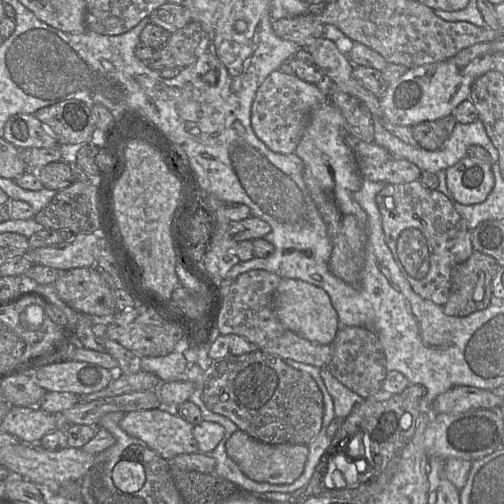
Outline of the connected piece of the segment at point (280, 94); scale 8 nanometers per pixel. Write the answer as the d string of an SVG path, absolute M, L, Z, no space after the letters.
M274 70L256 91L251 107L253 132L270 150L282 154L295 153L311 112L326 100L327 93L320 86Z

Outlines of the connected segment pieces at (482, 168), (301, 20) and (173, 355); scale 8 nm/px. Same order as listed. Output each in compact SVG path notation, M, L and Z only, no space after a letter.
M466 155L445 172L449 191L457 202L464 205L482 203L494 187L489 161L472 159Z
M304 14L273 20L272 29L279 38L303 48L323 37L324 24L316 20L314 14Z
M174 350L166 356L141 357L141 369L156 375L161 382L182 380L188 362L181 350Z

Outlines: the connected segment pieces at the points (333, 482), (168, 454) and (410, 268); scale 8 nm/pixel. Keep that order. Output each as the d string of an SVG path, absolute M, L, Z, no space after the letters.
M338 447L336 451L332 448L326 452L327 470L325 484L329 488L342 488L357 482L359 477L359 460L356 455L342 451Z
M159 407L125 413L119 425L129 435L139 439L165 460L180 454L198 452L198 444L193 436L195 425L178 416L173 409Z
M419 180L386 184L376 196L385 241L401 273L422 298L443 306L450 294L452 269L473 253L471 232L452 202Z

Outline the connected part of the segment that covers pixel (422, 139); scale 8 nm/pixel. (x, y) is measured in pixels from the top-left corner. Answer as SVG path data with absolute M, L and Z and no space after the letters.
M450 114L436 120L417 123L411 126L411 133L417 146L433 151L444 145L456 123L456 118Z

